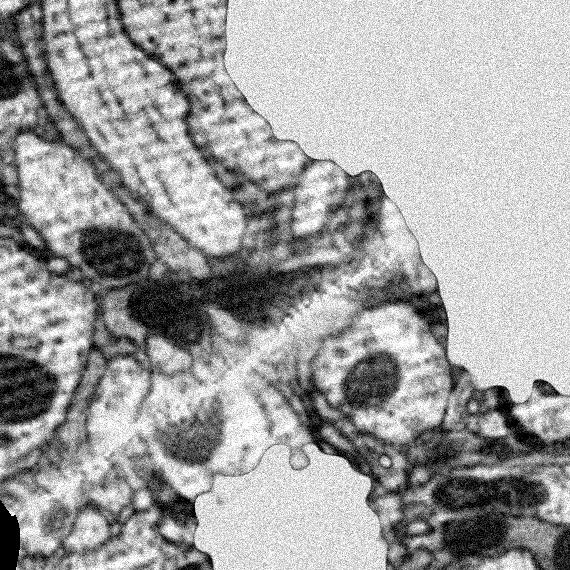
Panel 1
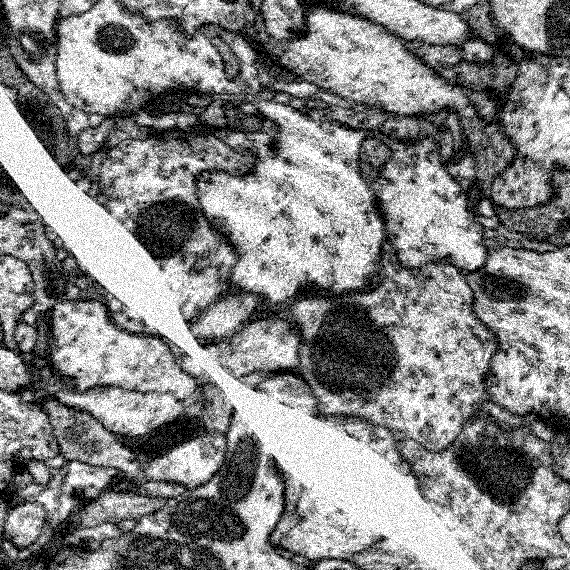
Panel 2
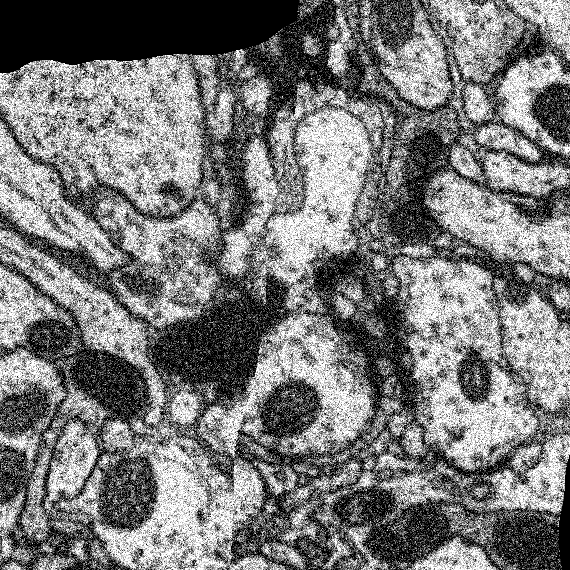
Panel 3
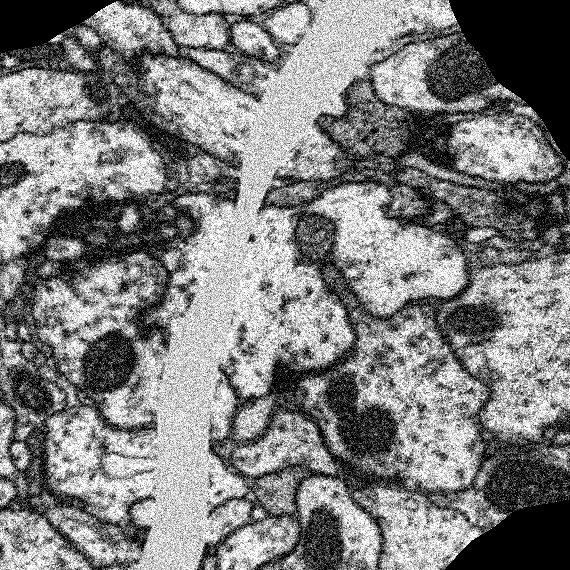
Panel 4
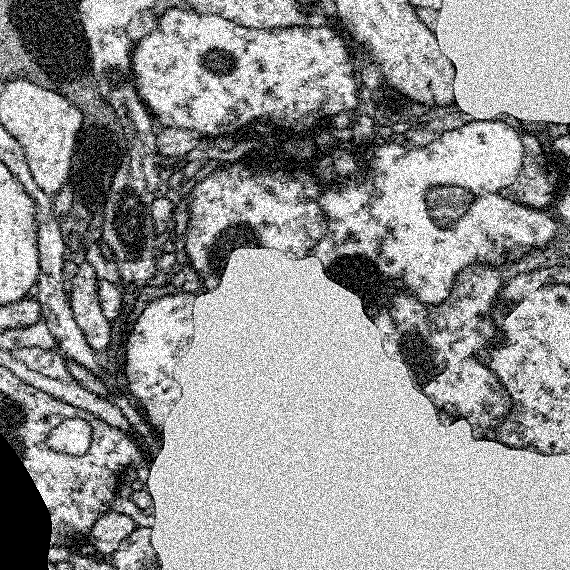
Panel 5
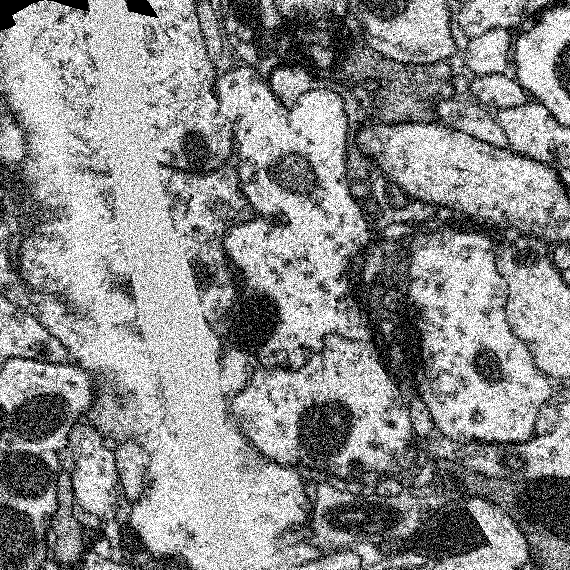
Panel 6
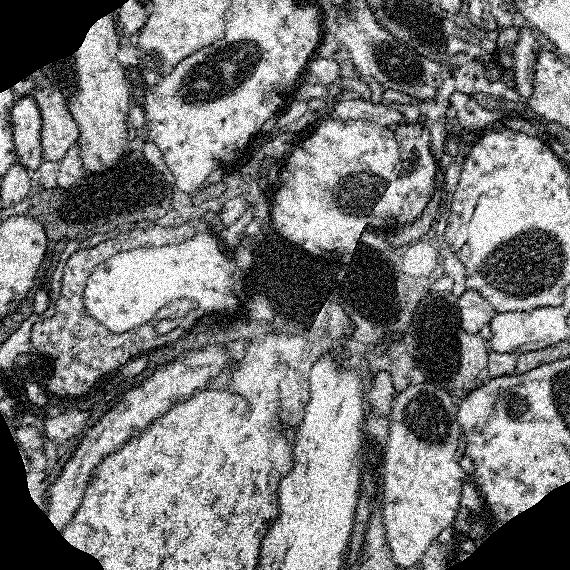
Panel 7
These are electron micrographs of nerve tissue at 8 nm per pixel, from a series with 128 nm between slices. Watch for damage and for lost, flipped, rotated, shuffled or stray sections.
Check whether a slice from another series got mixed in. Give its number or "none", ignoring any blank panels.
none

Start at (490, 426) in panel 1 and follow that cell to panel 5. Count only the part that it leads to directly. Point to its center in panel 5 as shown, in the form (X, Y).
(175, 141)

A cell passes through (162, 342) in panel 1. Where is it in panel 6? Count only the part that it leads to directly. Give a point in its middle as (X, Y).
(131, 462)

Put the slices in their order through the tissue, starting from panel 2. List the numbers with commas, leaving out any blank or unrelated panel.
2, 4, 6, 5, 3, 7, 1

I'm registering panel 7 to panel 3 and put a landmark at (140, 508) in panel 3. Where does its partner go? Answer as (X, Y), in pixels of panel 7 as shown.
(529, 245)

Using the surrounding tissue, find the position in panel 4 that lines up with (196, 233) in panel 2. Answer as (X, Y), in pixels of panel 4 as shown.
(132, 366)

